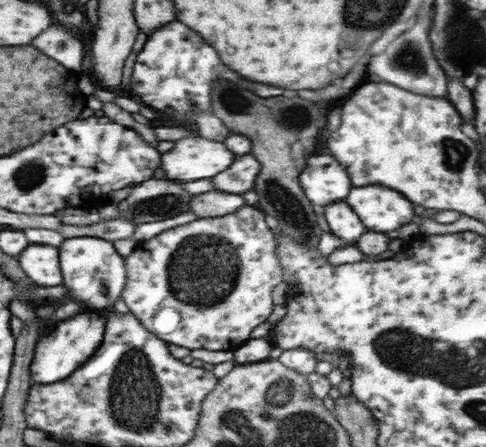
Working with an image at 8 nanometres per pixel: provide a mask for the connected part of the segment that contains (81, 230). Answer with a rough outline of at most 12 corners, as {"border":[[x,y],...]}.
{"border":[[115,218],[95,225],[61,225],[69,237],[129,239],[137,229],[132,221]]}

